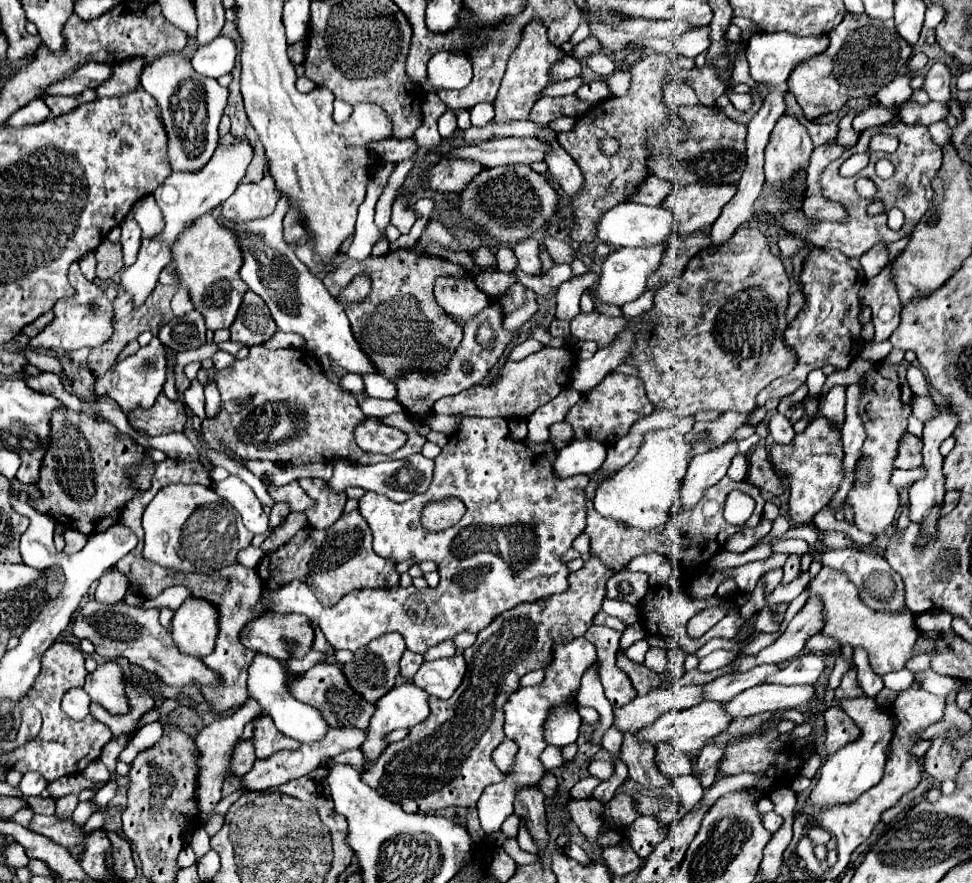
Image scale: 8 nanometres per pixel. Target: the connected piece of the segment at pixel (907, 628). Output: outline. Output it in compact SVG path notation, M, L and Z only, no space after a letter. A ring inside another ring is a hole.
M827 566L811 582L809 594L821 596L825 600L825 614L829 616L829 620L825 622L823 634L837 638L843 646L851 644L853 648L857 646L865 648L869 654L869 664L873 672L879 676L905 668L905 662L911 658L913 644L919 636L919 630L915 626L915 616L907 608L903 612L885 612L869 608L861 600L857 586L843 572L831 570Z

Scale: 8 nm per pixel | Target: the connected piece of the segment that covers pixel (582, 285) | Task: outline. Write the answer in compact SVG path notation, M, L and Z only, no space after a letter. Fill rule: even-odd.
M587 272L585 276L571 278L561 284L557 292L557 318L559 320L573 320L579 310L579 298L587 288L597 284L597 274Z

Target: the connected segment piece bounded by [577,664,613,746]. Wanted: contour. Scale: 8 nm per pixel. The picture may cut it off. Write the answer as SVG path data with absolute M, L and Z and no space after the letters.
M593 664L591 668L587 668L581 680L581 688L577 692L577 702L579 706L593 706L601 716L590 741L592 744L601 746L603 735L613 722L613 706L603 696L603 688L599 682L599 664Z

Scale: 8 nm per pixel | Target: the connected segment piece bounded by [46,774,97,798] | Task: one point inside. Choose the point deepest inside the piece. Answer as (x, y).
(75, 783)

